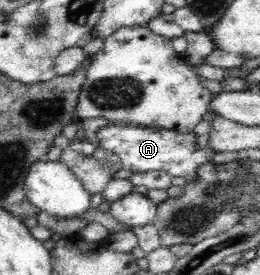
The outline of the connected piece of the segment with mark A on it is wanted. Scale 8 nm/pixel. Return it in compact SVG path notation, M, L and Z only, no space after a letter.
M110 124L101 127L96 133L98 145L116 154L121 161L121 167L130 169L133 173L146 173L150 170L167 171L173 178L184 177L186 181L199 180L198 169L208 163L216 154L216 150L208 145L196 148L195 133L180 133L174 129L142 127L124 124Z

